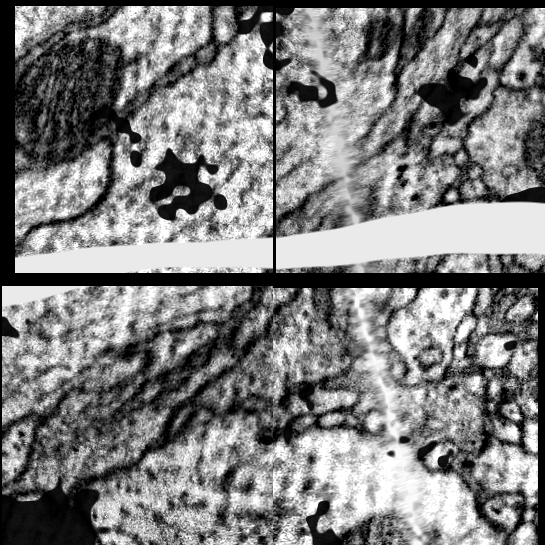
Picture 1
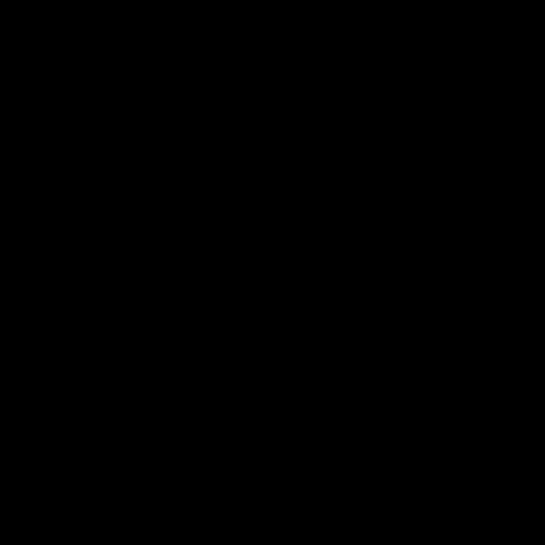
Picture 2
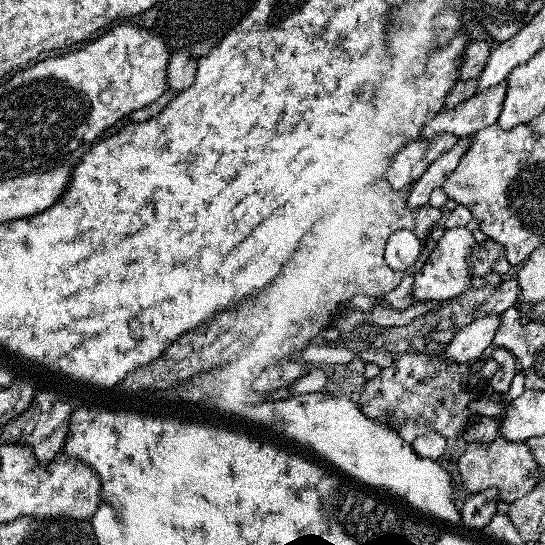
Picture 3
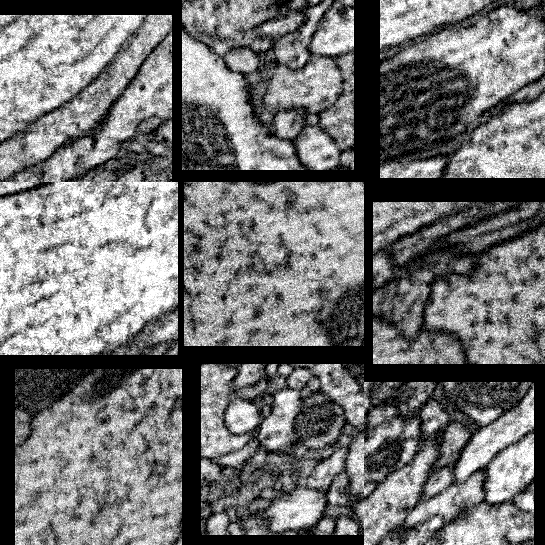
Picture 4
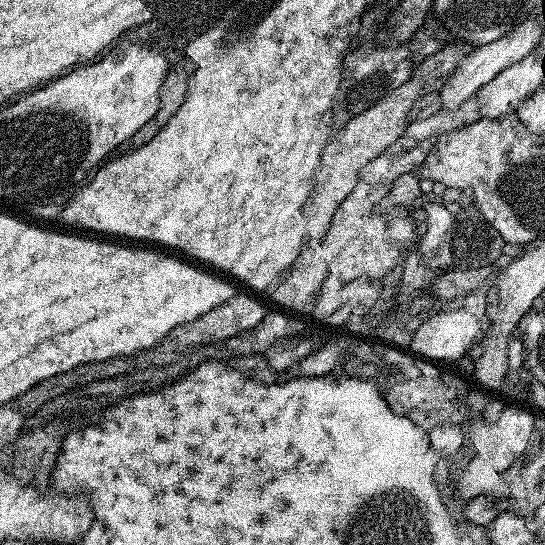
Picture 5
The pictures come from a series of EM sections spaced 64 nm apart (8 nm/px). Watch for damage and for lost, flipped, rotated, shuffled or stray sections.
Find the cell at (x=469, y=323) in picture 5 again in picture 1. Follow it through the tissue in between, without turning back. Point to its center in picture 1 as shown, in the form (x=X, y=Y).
(x=496, y=351)

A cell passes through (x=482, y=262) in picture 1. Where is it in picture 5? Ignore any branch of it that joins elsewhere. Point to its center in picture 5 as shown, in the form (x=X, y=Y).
(x=438, y=218)

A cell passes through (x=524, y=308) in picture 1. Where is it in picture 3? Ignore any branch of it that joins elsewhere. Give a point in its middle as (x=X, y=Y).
(x=508, y=296)

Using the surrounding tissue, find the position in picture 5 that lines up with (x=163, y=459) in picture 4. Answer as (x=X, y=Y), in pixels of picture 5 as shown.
(x=311, y=93)

